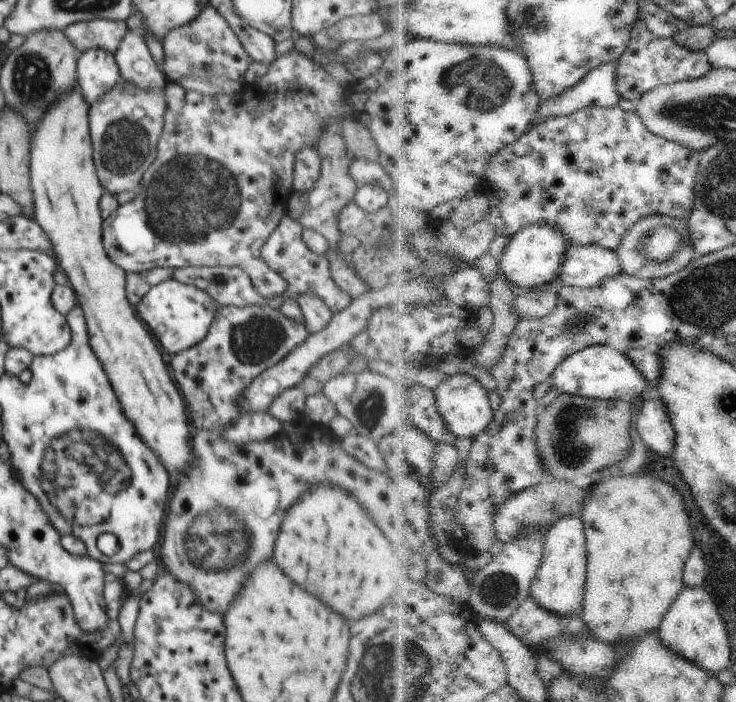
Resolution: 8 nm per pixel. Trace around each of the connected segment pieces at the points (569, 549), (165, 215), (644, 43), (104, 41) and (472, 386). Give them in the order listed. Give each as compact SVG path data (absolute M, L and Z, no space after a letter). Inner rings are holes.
M570 515L549 530L543 552L543 561L532 594L545 609L559 617L580 617L585 609L587 577L589 572L589 542L585 519Z
M297 50L290 51L279 58L276 57L268 66L267 73L260 79L260 82L247 85L245 91L234 97L223 94L205 95L198 91L184 89L175 82L168 82L164 90L167 109L164 115L163 133L157 144L157 157L143 174L139 184L140 193L130 203L118 207L108 218L104 219L101 237L105 253L115 265L121 266L126 273L142 274L158 267L181 269L188 265L193 267L237 266L249 274L254 288L263 297L270 298L284 294L287 282L267 265L267 262L263 260L261 250L268 237L278 228L282 217L287 214L287 199L292 194L293 188L295 154L302 147L312 147L321 137L321 132L332 121L344 116L344 109L341 106L347 96L346 90L322 68L322 58L312 58Z
M644 18L636 22L629 49L618 61L618 88L620 94L629 101L637 101L663 84L702 78L715 67L706 51L694 52L677 43L674 38L665 39L654 34L647 20L648 18Z
M95 18L70 24L64 32L81 54L91 48L115 53L127 30L126 21Z
M456 373L441 382L435 390L437 403L441 413L449 422L449 429L458 438L471 438L473 441L480 436L494 420L496 411L491 402L491 391L475 377L475 373Z

